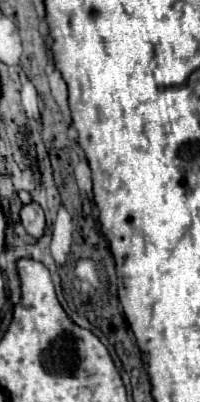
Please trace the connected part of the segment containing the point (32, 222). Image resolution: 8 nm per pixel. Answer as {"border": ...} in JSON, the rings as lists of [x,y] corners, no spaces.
{"border":[[[35,202],[23,206],[23,210],[21,210],[21,224],[25,226],[29,236],[41,238],[43,232],[45,232],[45,214],[43,214],[41,206],[35,204]]]}

